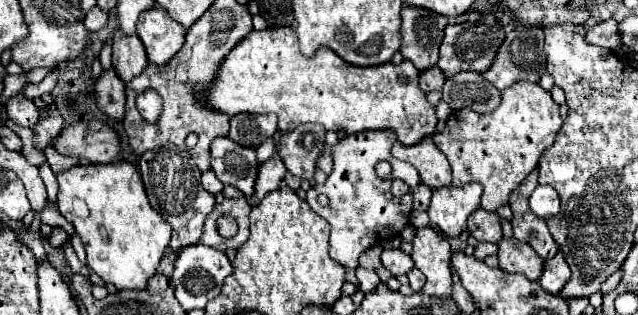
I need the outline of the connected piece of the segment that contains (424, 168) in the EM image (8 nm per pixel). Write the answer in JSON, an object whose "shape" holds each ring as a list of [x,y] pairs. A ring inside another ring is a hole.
{"shape":[[[431,137],[423,139],[417,145],[411,147],[403,147],[399,143],[393,145],[393,157],[411,163],[421,177],[421,183],[433,189],[451,185],[451,167],[447,163],[447,159],[443,157],[443,153],[439,153],[439,149],[435,147],[435,143],[431,141]]]}

